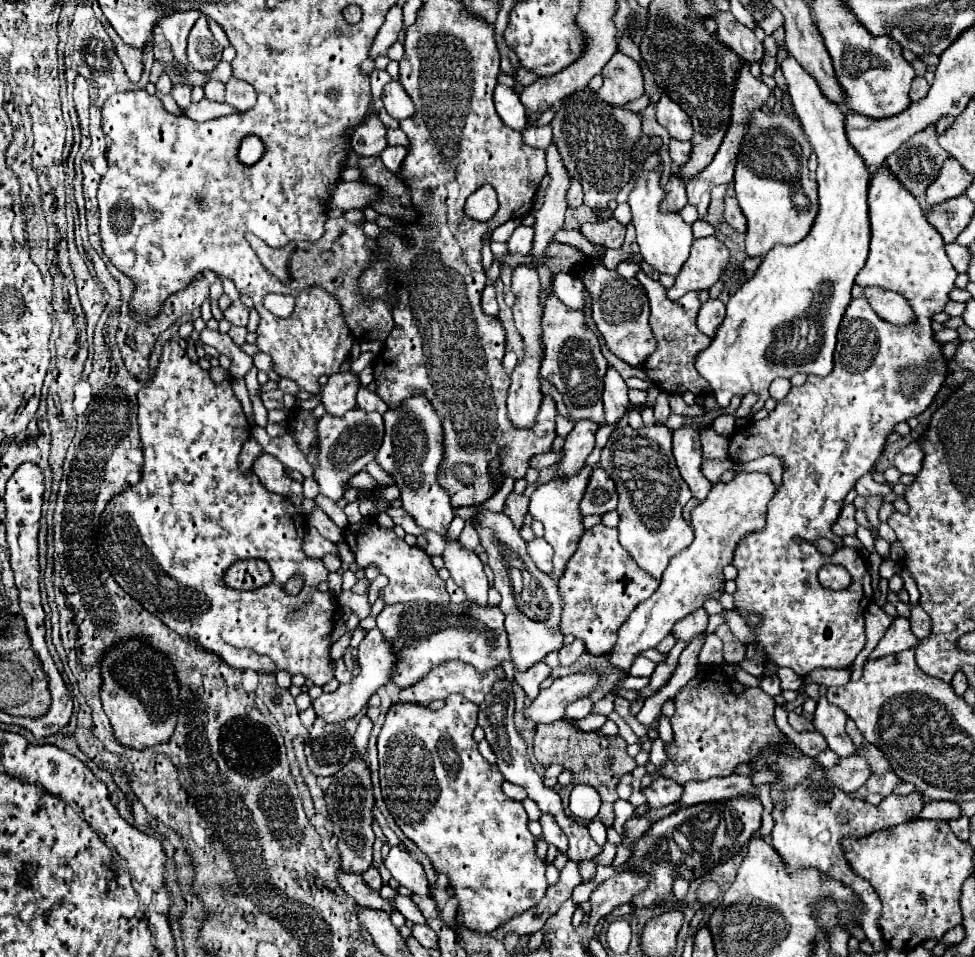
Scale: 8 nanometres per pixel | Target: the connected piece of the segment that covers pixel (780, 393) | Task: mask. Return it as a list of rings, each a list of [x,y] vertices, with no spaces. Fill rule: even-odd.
[[[786,378],[774,380],[774,382],[772,382],[772,388],[770,388],[770,396],[772,396],[774,400],[782,400],[782,398],[788,394],[790,388],[792,388],[790,380],[786,380]]]

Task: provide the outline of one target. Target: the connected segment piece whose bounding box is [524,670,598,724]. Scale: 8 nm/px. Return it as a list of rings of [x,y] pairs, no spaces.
[[[576,672],[564,678],[554,680],[550,686],[542,688],[538,698],[524,710],[526,716],[534,724],[550,724],[564,718],[566,706],[576,702],[578,698],[590,696],[590,692],[598,686],[598,672]]]

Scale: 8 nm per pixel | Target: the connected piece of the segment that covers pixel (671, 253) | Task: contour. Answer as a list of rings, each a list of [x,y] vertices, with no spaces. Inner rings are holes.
[[[642,170],[638,174],[636,188],[628,196],[628,204],[632,208],[632,222],[636,226],[636,242],[640,246],[640,254],[644,262],[648,262],[660,274],[670,274],[672,278],[676,278],[688,258],[694,236],[692,236],[692,228],[684,224],[680,214],[660,212],[660,200],[664,198],[664,190],[658,184],[658,180],[660,180],[660,174],[656,170],[650,170],[650,172]]]

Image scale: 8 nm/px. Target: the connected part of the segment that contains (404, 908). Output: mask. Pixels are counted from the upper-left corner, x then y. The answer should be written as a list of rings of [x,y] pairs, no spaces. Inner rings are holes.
[[[396,896],[396,908],[406,916],[406,920],[414,922],[414,924],[426,924],[426,918],[422,916],[420,908],[412,902],[412,898],[404,898],[404,896]]]

